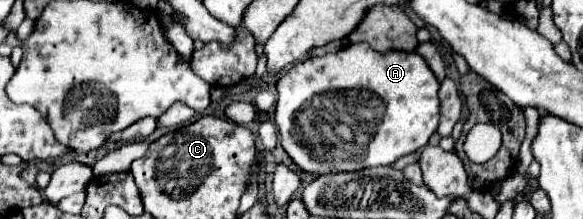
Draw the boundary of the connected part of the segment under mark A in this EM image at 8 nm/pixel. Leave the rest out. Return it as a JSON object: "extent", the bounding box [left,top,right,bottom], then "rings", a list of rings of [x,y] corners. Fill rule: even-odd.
{"extent":[275,43,439,179],"rings":[[[353,43],[337,53],[311,57],[297,63],[279,79],[277,89],[275,123],[281,135],[281,147],[293,163],[301,171],[313,175],[313,179],[335,171],[361,171],[365,167],[393,165],[399,157],[411,155],[425,147],[439,125],[439,81],[425,59],[415,51],[391,49],[379,53],[367,43]],[[347,89],[363,91],[363,97],[365,93],[371,93],[371,99],[377,99],[379,115],[375,117],[375,127],[371,127],[373,131],[361,125],[339,125],[337,135],[349,141],[335,143],[335,127],[321,127],[321,121],[317,121],[321,117],[319,97],[327,91]]]}

